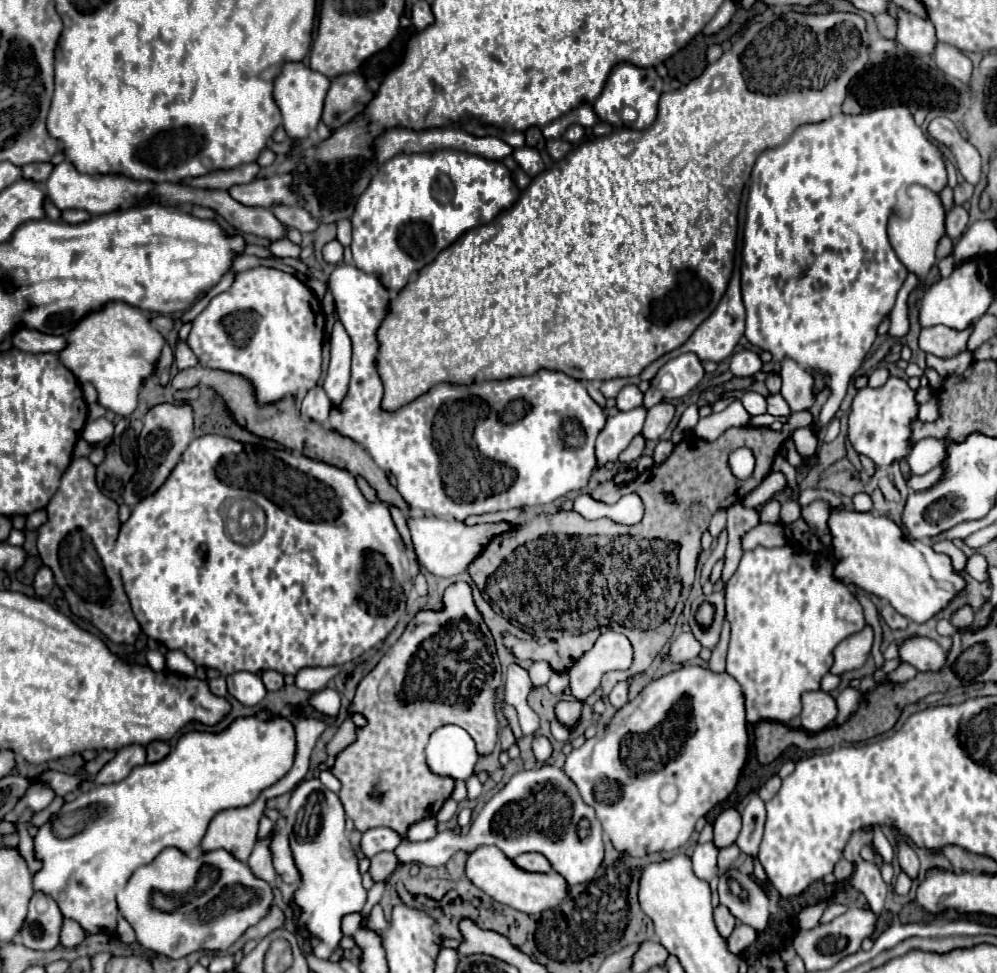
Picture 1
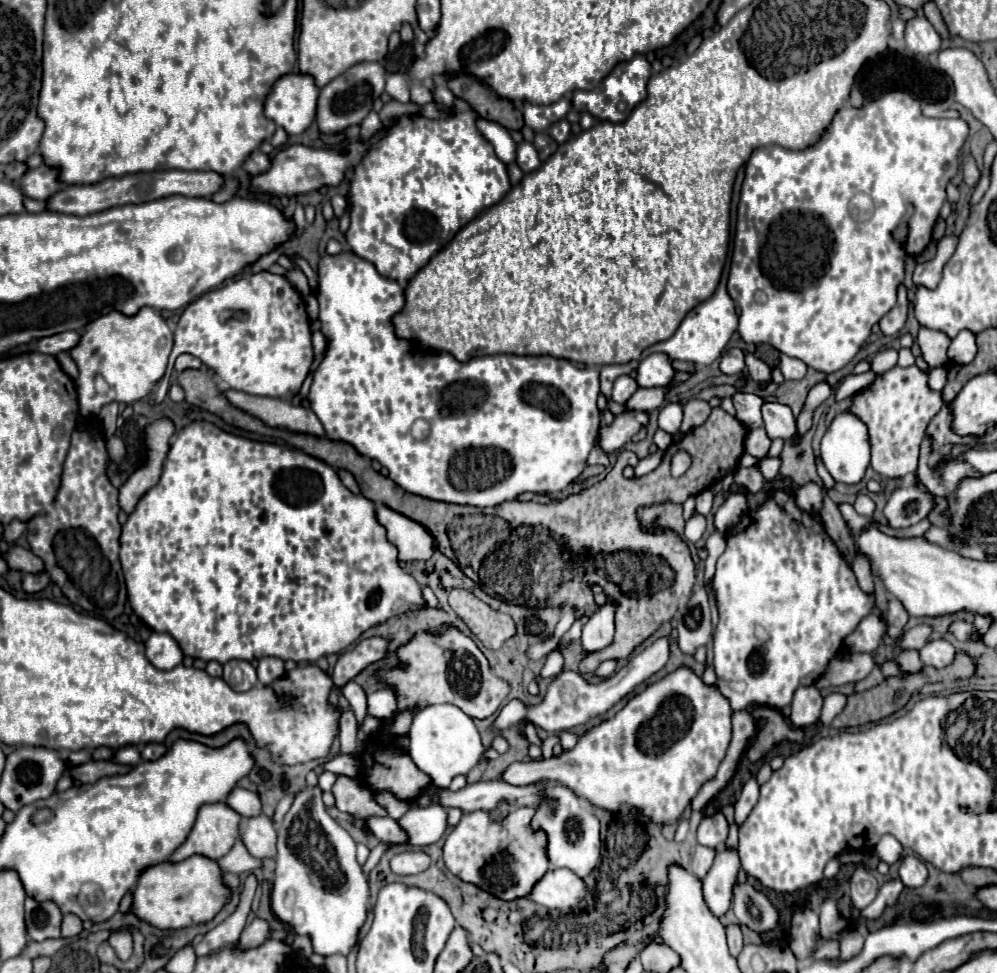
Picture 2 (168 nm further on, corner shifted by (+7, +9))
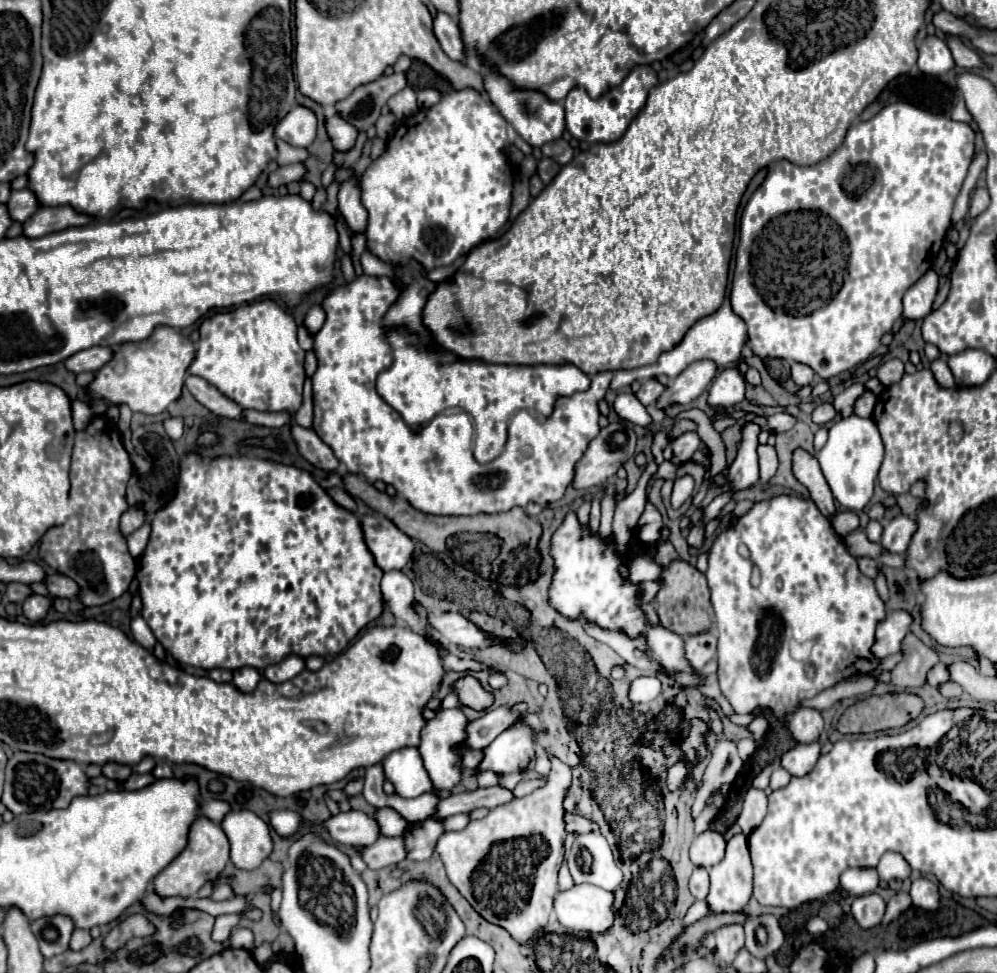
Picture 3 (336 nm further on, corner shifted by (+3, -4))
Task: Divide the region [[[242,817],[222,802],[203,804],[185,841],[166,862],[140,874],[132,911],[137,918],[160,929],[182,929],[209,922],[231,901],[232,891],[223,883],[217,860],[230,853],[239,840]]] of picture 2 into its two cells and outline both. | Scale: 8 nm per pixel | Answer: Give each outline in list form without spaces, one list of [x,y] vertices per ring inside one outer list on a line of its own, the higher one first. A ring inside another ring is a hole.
[[[222,802],[203,804],[197,812],[196,821],[185,841],[168,857],[168,863],[180,863],[193,855],[205,856],[205,859],[220,860],[230,853],[234,843],[239,840],[239,830],[242,817],[232,811],[232,808]]]
[[[193,855],[180,863],[161,862],[140,874],[131,909],[137,918],[160,929],[182,929],[209,922],[231,901],[232,891],[224,885],[222,875],[217,861],[205,856]]]

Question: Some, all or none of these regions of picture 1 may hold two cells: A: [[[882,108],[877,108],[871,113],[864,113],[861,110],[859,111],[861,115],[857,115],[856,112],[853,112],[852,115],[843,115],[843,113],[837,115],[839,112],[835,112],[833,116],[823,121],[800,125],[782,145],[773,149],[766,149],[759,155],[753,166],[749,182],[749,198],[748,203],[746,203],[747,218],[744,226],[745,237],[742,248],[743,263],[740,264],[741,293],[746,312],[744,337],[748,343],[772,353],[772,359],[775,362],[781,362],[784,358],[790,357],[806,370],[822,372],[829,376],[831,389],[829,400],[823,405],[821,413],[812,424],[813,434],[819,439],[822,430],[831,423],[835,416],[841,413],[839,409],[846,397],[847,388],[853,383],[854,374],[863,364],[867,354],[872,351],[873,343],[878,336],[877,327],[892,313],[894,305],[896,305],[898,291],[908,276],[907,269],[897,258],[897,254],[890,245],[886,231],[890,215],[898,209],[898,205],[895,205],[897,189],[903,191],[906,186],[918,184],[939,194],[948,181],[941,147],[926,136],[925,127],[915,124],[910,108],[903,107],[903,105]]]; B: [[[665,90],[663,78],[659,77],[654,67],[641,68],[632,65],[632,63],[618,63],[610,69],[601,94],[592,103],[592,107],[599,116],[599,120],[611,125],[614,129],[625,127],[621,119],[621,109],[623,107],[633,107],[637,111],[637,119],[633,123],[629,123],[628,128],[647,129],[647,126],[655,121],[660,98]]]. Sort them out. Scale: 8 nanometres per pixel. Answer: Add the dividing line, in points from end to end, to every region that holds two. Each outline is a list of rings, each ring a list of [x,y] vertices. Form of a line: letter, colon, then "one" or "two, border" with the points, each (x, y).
A: one
B: one

